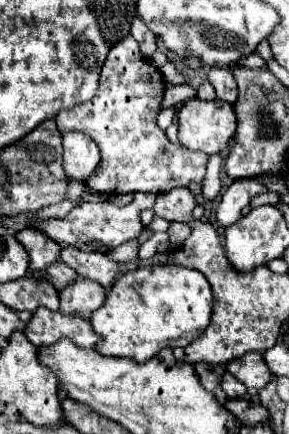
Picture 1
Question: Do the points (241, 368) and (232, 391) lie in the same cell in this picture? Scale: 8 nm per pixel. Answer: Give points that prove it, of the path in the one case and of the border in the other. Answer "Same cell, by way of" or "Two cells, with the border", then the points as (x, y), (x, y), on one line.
Two cells, with the border (226, 370), (232, 373), (235, 379), (243, 383), (248, 391)

